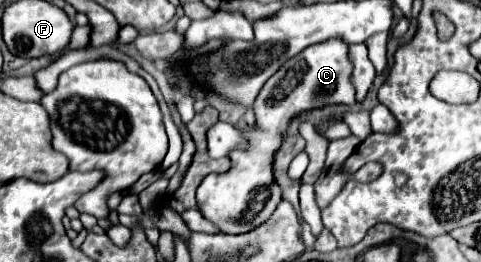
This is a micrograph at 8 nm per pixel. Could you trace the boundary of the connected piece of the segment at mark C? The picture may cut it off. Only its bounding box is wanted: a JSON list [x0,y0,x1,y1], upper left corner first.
[197,38,355,234]

